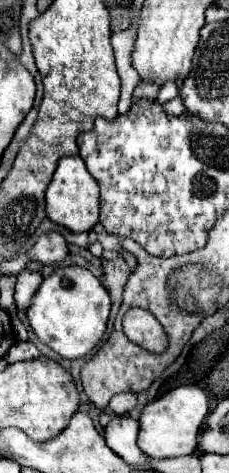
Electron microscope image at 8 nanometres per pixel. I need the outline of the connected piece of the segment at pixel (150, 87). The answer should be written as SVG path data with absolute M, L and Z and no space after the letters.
M141 82L141 84L135 88L133 98L137 98L137 100L155 100L155 98L157 98L157 92L159 92L159 86L157 86L157 84Z

